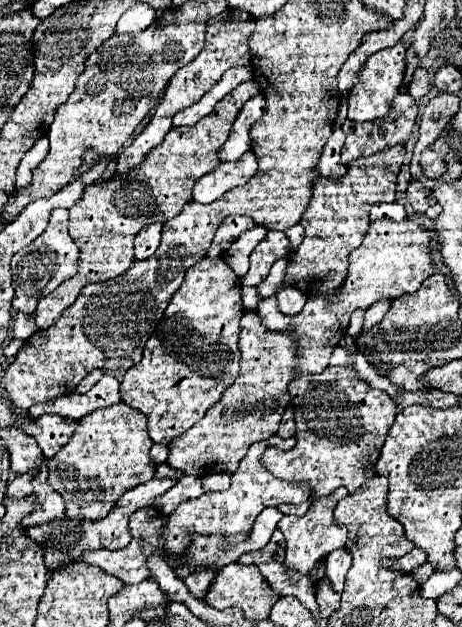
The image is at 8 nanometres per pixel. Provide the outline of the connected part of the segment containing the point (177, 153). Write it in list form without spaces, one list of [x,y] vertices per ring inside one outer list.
[[[254,79],[240,83],[232,93],[222,97],[214,111],[202,117],[192,127],[174,127],[166,133],[164,141],[154,147],[146,161],[130,175],[112,177],[108,181],[92,183],[84,187],[82,199],[70,207],[70,237],[80,249],[78,273],[64,281],[48,299],[42,299],[36,307],[34,321],[40,329],[48,329],[66,307],[70,307],[84,285],[96,281],[114,279],[130,269],[134,263],[134,237],[136,233],[156,221],[168,221],[176,217],[182,207],[192,201],[192,187],[198,177],[212,171],[220,161],[216,157],[218,149],[230,135],[230,129],[242,109],[242,105],[260,93],[260,87]]]

